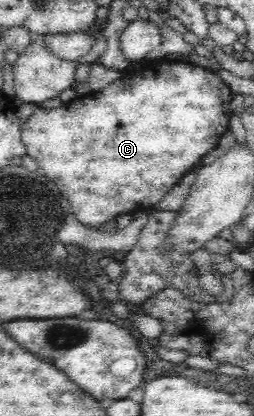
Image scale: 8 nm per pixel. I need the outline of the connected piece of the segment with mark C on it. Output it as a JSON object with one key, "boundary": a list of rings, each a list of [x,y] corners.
{"boundary":[[[165,58],[150,59],[144,62],[144,66],[138,70],[126,69],[122,72],[120,78],[110,82],[104,90],[94,91],[90,94],[77,97],[60,108],[41,109],[34,111],[30,118],[27,118],[26,124],[22,125],[22,142],[25,144],[27,154],[30,155],[38,164],[39,168],[44,170],[44,174],[54,180],[54,184],[62,190],[62,196],[70,202],[72,212],[76,218],[94,228],[99,224],[104,224],[112,216],[118,217],[120,214],[134,213],[137,211],[146,211],[158,204],[168,192],[170,192],[185,175],[191,170],[199,167],[202,156],[212,151],[220,138],[229,130],[228,124],[230,116],[233,114],[230,102],[232,102],[231,88],[216,74],[216,72],[206,68],[192,65],[189,62],[172,62]]]}

